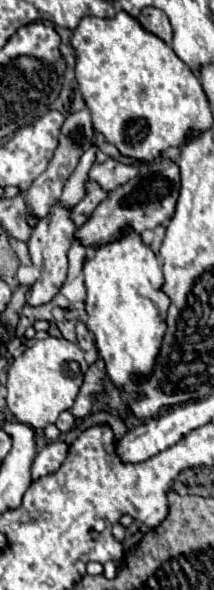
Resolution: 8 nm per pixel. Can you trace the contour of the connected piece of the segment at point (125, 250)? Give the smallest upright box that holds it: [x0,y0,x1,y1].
[83,227,169,387]

